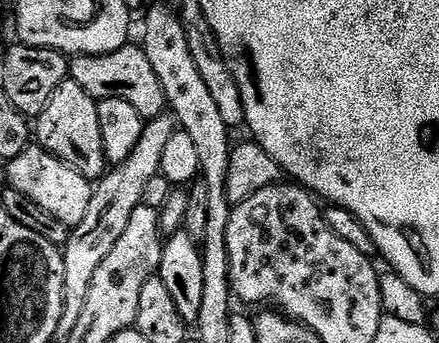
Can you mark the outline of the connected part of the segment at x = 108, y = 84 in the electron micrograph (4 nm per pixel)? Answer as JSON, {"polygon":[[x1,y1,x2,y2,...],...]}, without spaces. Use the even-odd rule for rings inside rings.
{"polygon":[[129,43,117,51,105,55,72,56,69,61,69,77,75,81,97,103,105,99,125,99,144,119,160,117,168,108,161,79,157,79,142,47]]}

